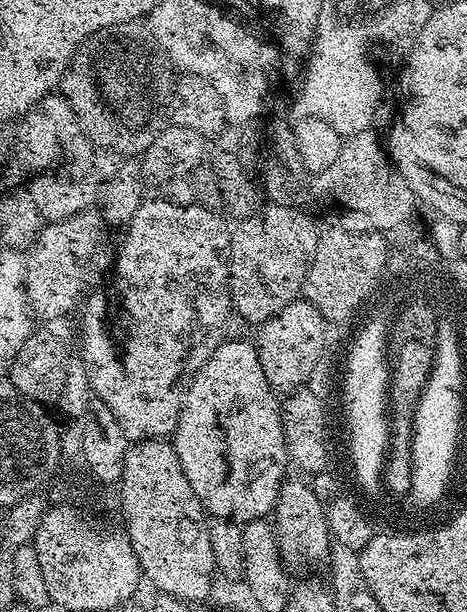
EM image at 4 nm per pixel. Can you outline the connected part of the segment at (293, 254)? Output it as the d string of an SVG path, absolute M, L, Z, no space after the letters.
M266 203L236 227L229 238L231 308L252 326L260 326L301 296L307 270L315 258L319 228L313 225L305 210L271 203Z

